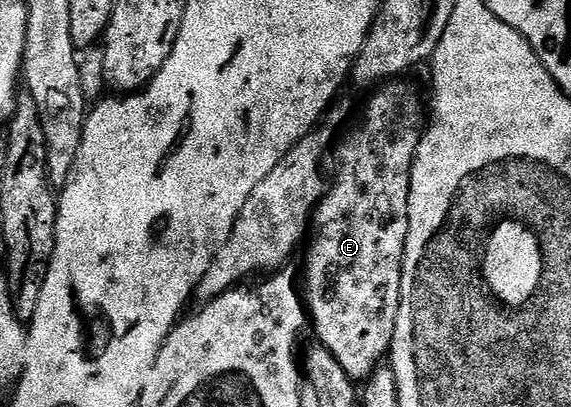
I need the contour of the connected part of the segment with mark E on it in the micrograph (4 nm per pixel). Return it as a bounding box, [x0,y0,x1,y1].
[304,80,428,380]

